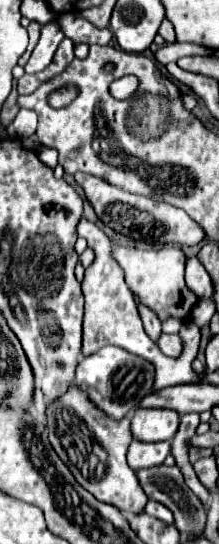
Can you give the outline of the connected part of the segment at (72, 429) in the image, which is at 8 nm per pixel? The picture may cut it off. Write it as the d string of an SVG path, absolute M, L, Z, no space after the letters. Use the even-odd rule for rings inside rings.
M71 385L71 389L59 397L59 401L47 405L47 429L51 447L83 489L87 489L99 501L115 505L127 517L135 517L135 513L145 511L149 497L141 489L137 473L127 465L125 459L129 443L133 441L129 417L123 417L121 421L107 417L87 399L81 389ZM101 449L105 449L105 455L99 455Z

